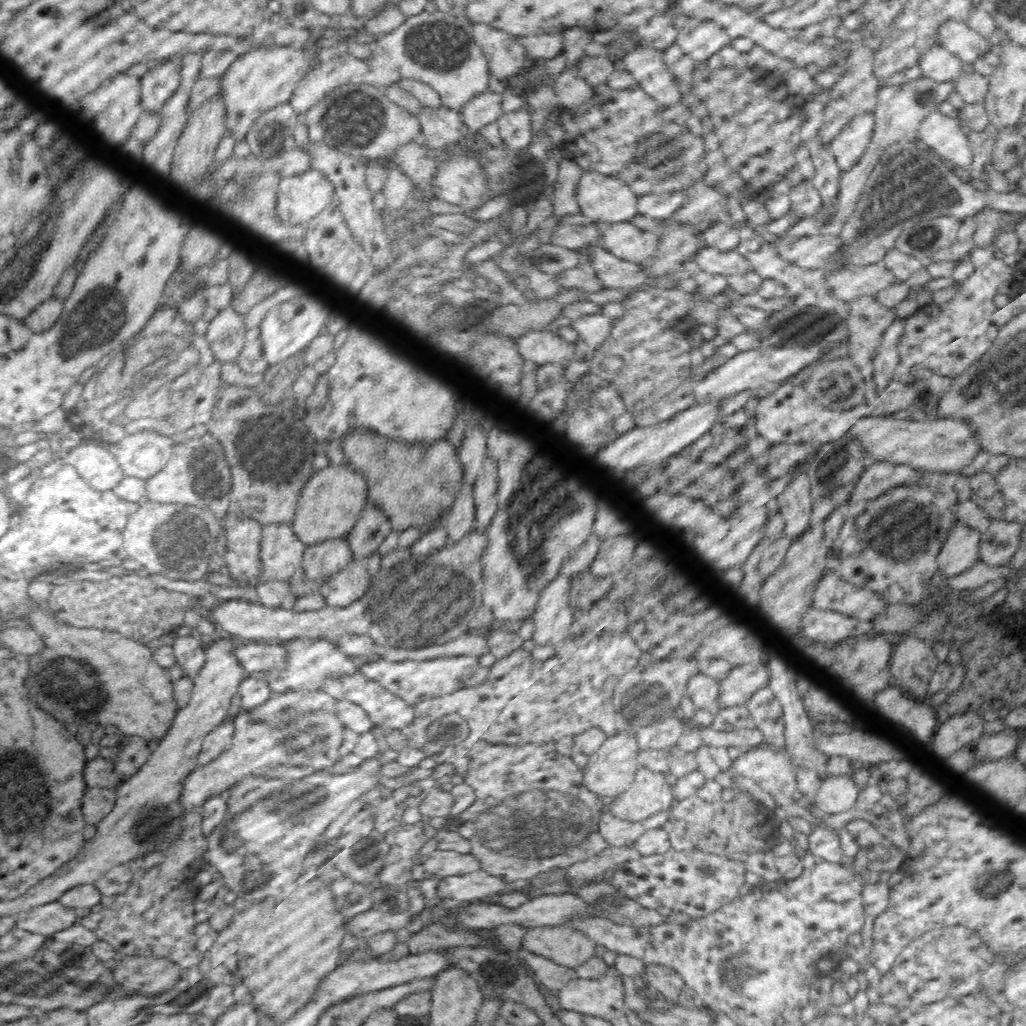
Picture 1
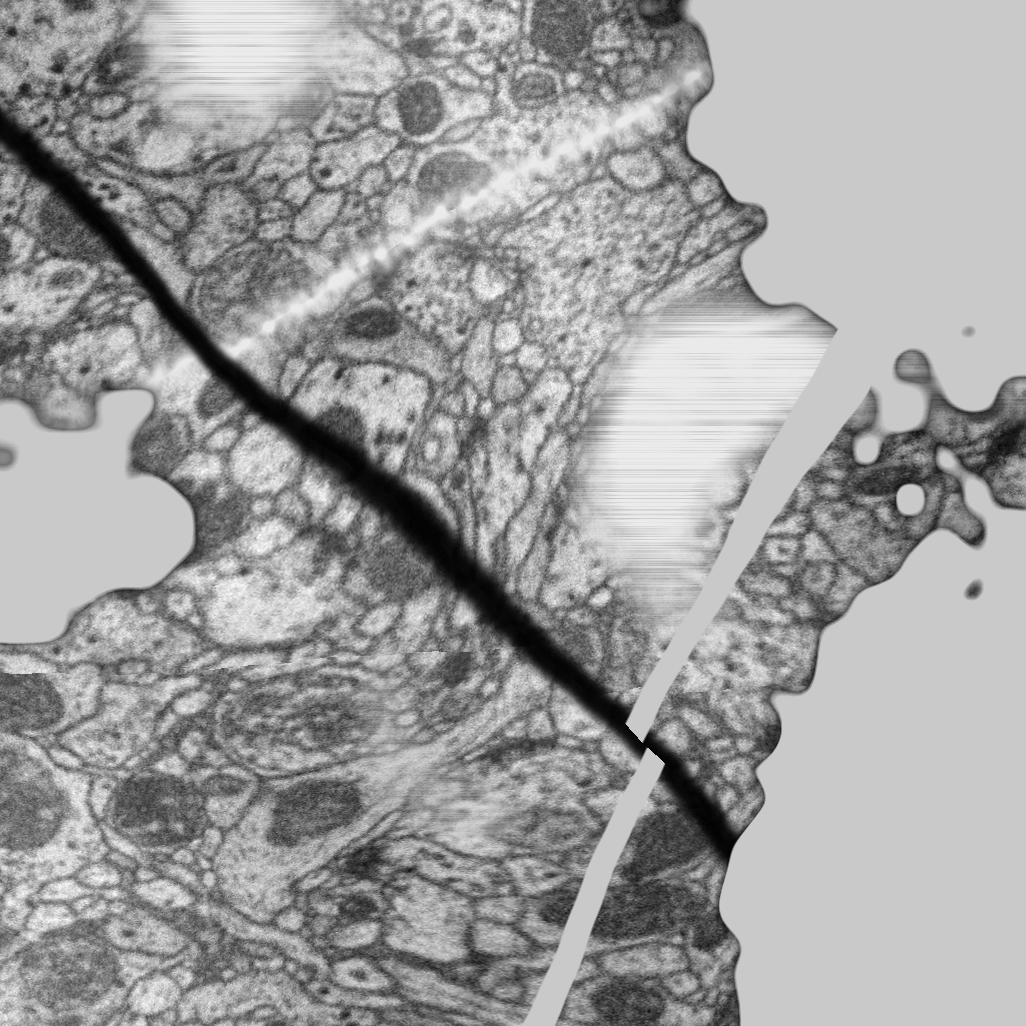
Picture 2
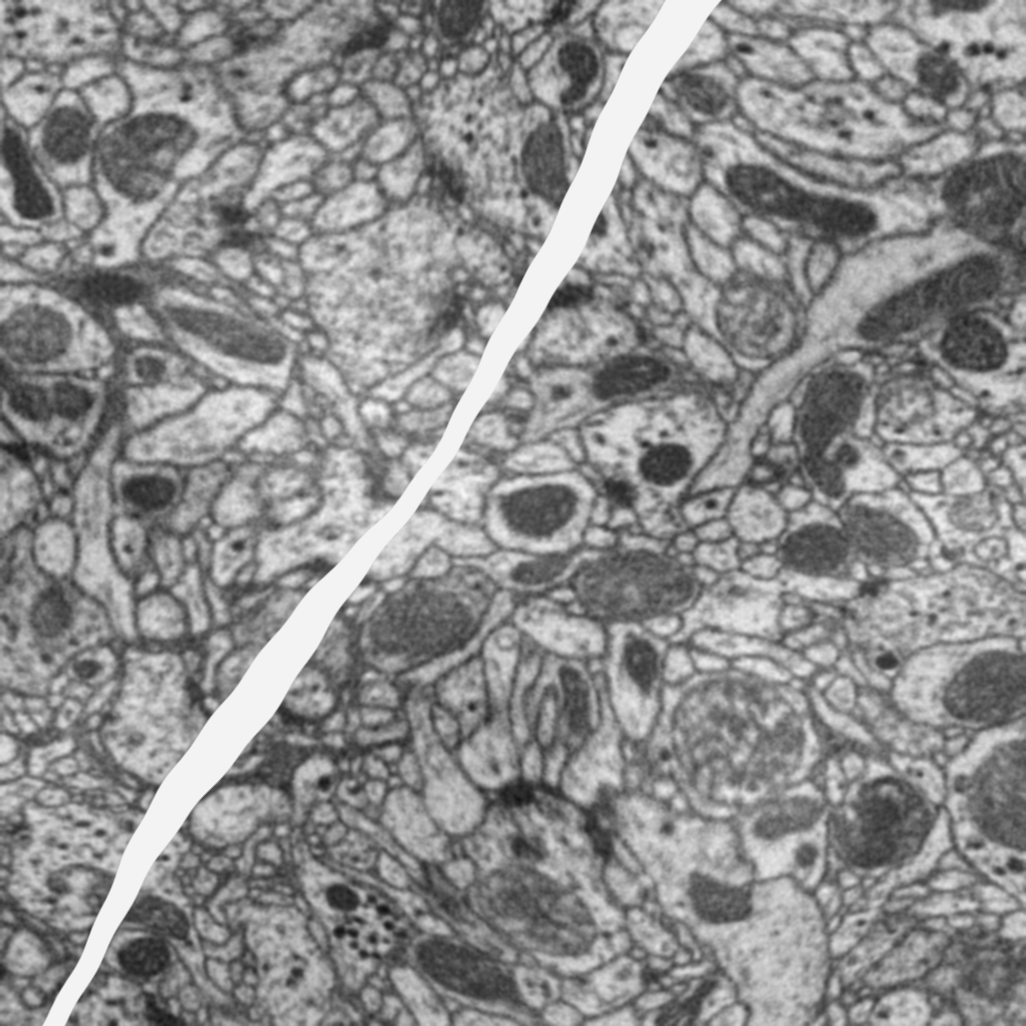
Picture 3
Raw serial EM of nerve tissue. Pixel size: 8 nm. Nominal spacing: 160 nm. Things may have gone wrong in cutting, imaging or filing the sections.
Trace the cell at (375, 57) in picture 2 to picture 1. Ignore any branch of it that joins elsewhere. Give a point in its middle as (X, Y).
(255, 81)

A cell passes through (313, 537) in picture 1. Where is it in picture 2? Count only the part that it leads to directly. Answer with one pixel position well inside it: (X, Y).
(271, 454)

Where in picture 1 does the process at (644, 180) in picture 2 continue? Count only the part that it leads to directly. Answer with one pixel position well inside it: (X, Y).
(711, 260)

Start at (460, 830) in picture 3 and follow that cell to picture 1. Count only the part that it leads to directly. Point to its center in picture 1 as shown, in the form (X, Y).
(611, 772)

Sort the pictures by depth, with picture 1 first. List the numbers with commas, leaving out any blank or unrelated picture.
1, 3, 2

